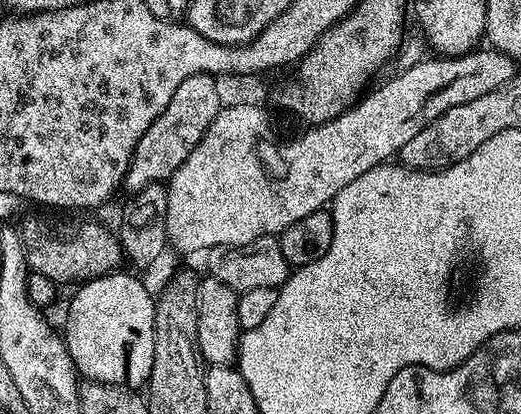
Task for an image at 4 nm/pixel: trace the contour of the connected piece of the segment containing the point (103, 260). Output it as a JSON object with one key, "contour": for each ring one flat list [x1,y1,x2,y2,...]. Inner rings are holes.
{"contour":[[26,219,20,223,20,230,31,272,44,274,57,285,98,279,102,275,117,272,121,268,118,266,124,263,122,243,117,234,98,223,86,223,76,228,74,235,57,235,49,231,40,220]]}

